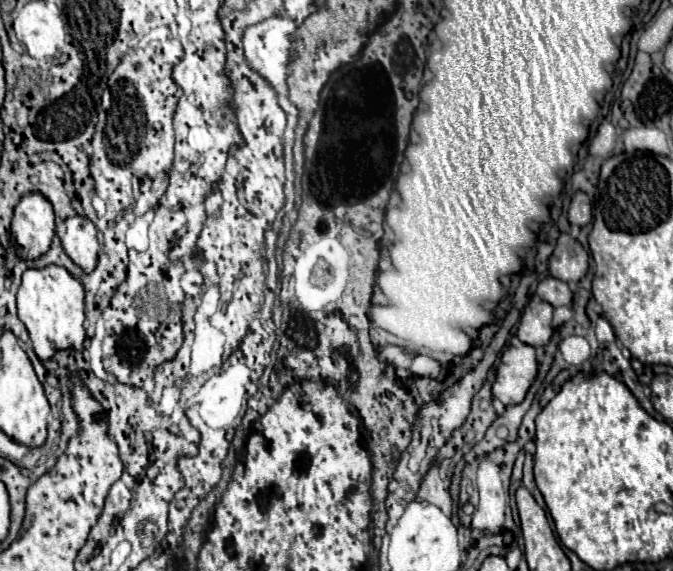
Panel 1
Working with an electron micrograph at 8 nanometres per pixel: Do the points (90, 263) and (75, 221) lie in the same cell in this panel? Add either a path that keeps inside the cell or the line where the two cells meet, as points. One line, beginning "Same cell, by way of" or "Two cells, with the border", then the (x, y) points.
Same cell, by way of (77, 233)

